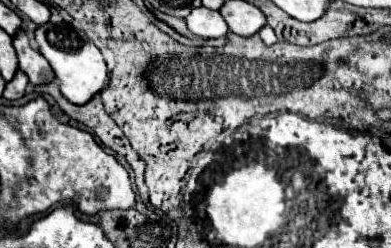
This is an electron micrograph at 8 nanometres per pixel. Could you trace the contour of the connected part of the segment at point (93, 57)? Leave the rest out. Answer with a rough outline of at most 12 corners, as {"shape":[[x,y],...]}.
{"shape":[[71,25],[37,27],[39,53],[73,105],[107,87],[101,51]]}

